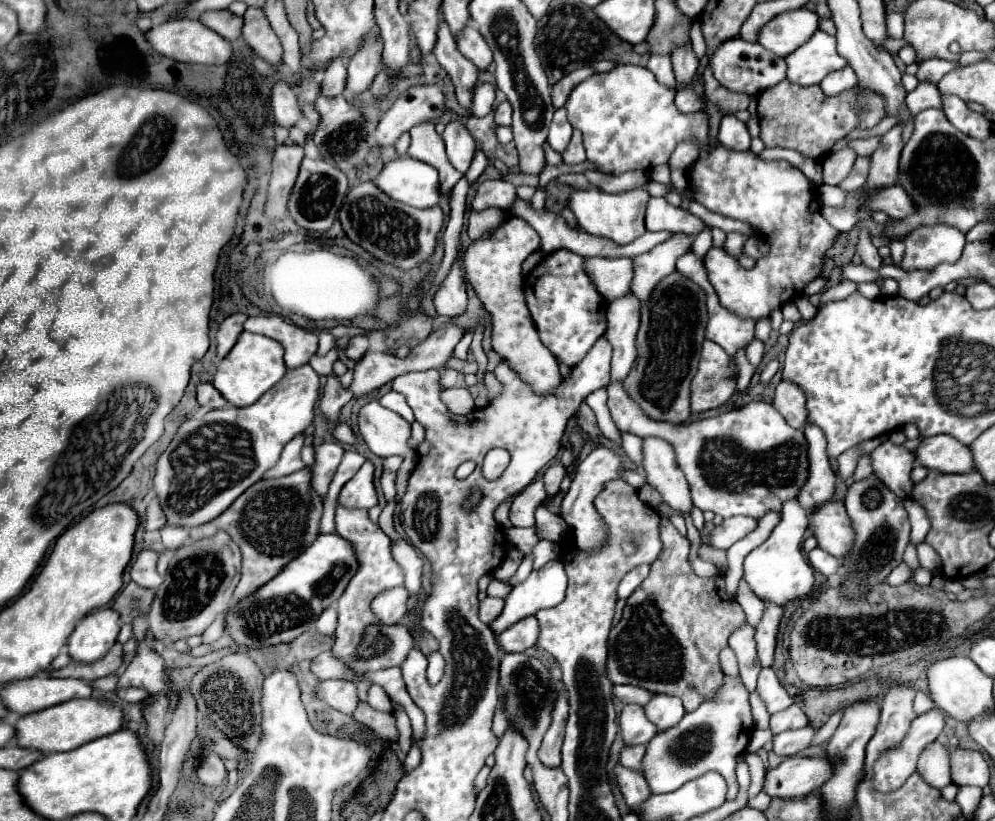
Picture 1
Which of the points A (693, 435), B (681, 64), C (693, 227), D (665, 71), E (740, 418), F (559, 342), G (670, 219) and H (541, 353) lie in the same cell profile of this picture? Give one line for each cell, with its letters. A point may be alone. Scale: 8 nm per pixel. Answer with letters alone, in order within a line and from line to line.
A E
B
C G
D
F
H

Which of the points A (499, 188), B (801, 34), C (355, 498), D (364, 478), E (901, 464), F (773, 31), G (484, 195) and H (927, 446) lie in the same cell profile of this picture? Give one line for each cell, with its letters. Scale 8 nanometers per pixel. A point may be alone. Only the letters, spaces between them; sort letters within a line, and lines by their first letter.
A G
B F
C D
E
H

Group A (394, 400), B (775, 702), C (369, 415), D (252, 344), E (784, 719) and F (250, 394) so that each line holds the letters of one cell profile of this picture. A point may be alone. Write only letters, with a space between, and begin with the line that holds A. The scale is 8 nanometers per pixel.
A
B
C
D F
E

